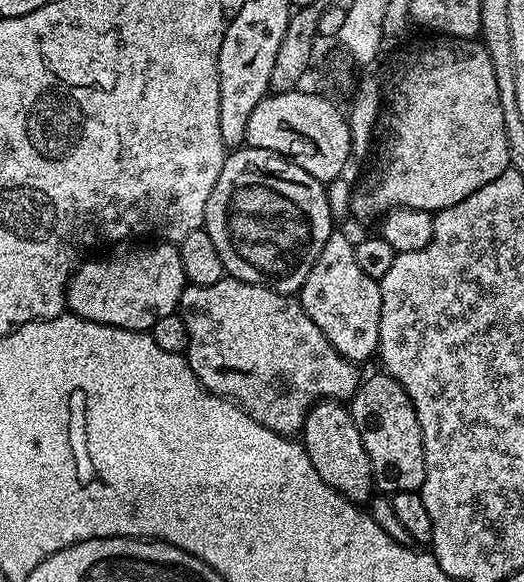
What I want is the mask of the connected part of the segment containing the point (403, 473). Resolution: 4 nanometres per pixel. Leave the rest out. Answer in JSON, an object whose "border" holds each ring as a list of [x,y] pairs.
{"border":[[[384,372],[370,378],[368,375],[353,393],[348,407],[355,420],[355,428],[359,428],[363,448],[367,448],[376,489],[385,496],[420,491],[425,479],[425,445],[419,416],[415,416],[415,408],[402,386]]]}

